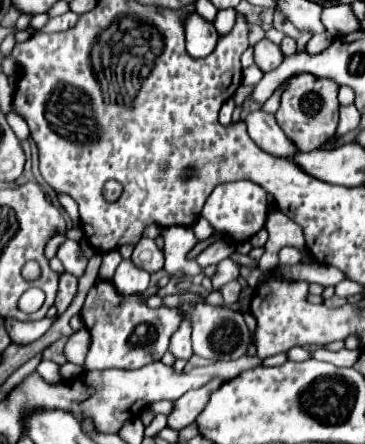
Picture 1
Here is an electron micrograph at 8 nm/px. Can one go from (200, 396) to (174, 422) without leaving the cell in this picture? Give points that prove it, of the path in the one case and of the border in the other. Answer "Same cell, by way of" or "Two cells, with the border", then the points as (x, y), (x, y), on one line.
Same cell, by way of (187, 411)

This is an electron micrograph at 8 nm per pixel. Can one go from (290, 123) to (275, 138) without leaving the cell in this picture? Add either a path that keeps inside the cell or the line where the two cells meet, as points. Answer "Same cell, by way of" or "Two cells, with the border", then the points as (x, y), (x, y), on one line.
Two cells, with the border (275, 114), (279, 127), (281, 127), (283, 133), (287, 134), (289, 141), (295, 145), (298, 152)

